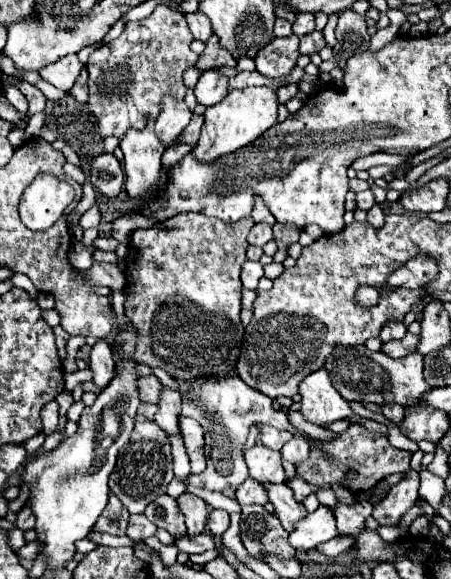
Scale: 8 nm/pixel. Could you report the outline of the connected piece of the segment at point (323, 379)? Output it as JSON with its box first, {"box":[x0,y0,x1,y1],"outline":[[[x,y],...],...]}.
{"box":[299,369,353,425],"outline":[[[317,369],[301,381],[299,395],[303,397],[301,413],[307,421],[315,425],[325,425],[329,421],[339,421],[351,417],[353,411],[347,401],[331,387],[327,369]]]}

